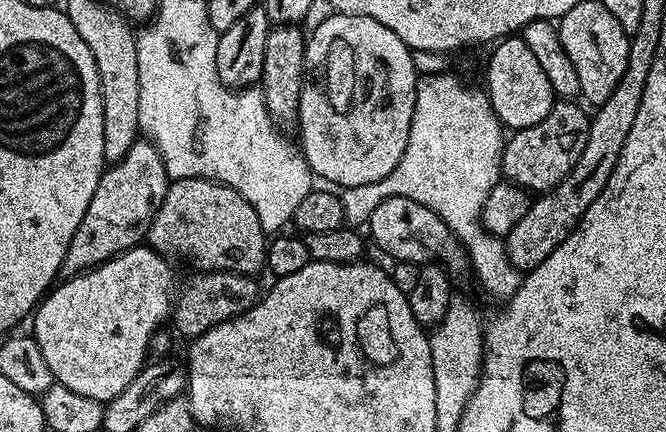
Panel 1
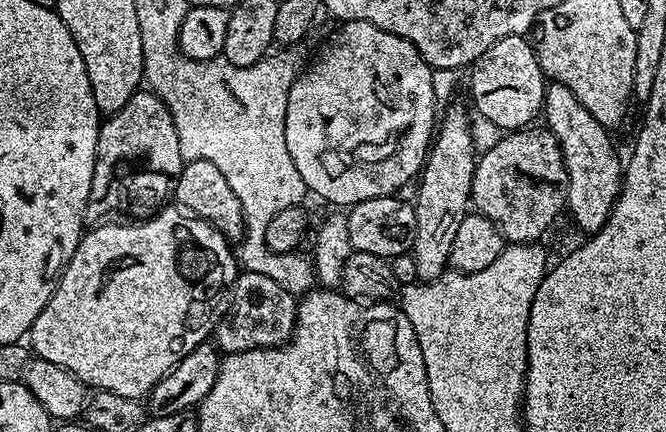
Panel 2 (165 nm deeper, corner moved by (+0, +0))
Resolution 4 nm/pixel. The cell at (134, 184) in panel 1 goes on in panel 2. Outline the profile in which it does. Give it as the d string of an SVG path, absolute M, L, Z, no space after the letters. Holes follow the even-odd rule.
M141 90L122 106L122 110L111 113L101 123L98 134L98 146L96 147L96 161L94 162L94 178L90 186L90 194L86 202L84 219L88 222L100 222L111 212L121 208L129 212L129 217L144 218L157 210L163 209L176 195L178 178L185 166L182 158L182 150L178 146L178 130L174 126L174 118L162 102L162 98L151 90Z

